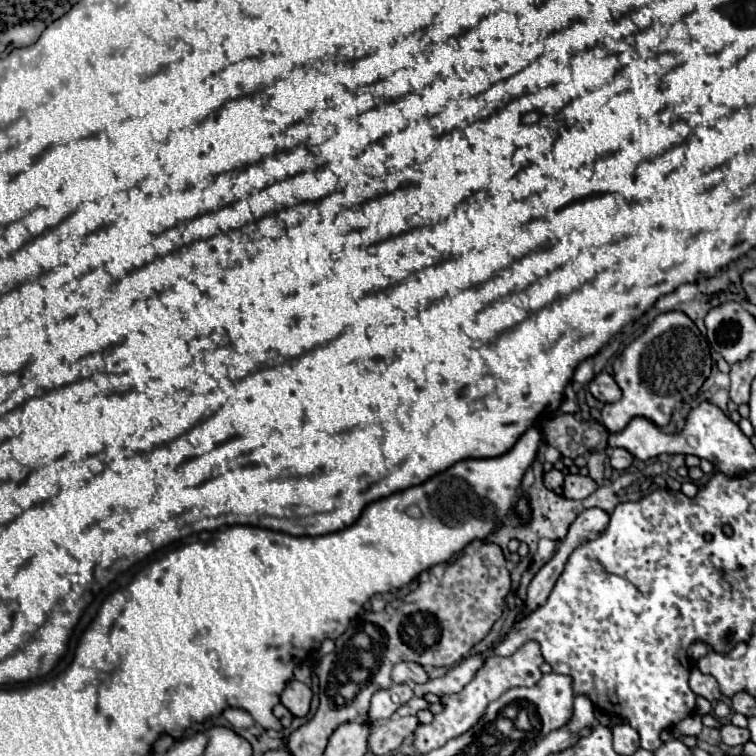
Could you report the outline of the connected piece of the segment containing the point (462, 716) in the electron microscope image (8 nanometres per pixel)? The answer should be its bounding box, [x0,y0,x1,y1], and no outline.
[414,642,544,754]

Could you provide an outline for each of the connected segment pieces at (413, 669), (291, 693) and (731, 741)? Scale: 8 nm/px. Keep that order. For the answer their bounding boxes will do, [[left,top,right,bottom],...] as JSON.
[[392,664,428,684],[282,680,312,718],[720,724,750,746]]

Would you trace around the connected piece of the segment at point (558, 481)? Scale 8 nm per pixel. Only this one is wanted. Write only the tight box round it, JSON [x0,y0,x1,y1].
[544,468,565,490]

